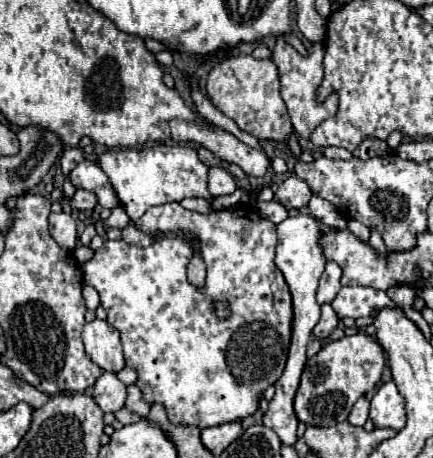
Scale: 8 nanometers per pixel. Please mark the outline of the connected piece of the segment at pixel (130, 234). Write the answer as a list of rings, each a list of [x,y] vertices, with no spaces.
[[[156,143],[146,149],[108,149],[98,159],[96,165],[108,175],[120,205],[128,213],[129,224],[122,230],[122,239],[130,244],[148,247],[158,235],[147,235],[136,227],[136,219],[154,205],[182,201],[186,197],[210,199],[208,193],[208,165],[198,159],[194,147],[188,145],[162,145]]]

